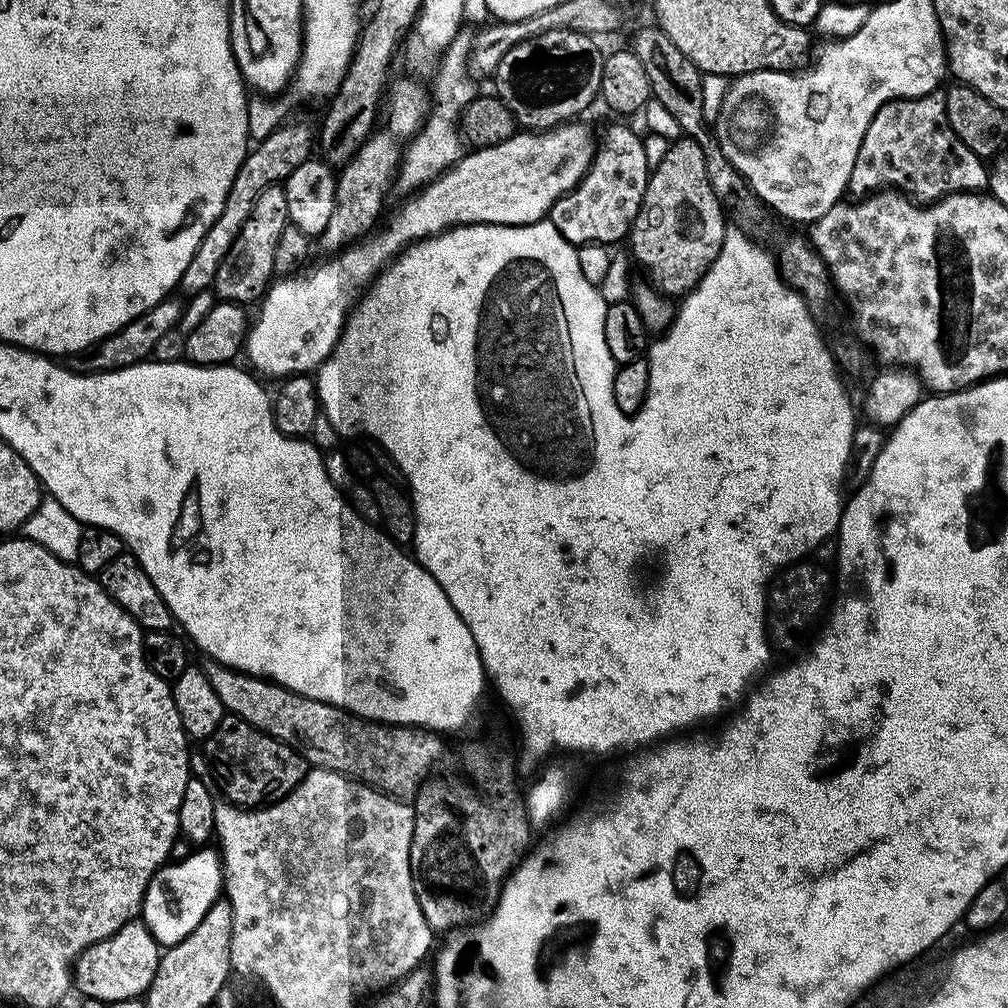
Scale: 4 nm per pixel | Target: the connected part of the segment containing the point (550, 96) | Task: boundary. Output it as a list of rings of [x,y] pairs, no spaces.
[[[559,28],[543,32],[538,38],[540,56],[536,60],[536,72],[541,80],[532,80],[532,60],[524,56],[524,44],[506,50],[502,62],[494,73],[495,95],[512,111],[512,116],[521,129],[530,132],[546,132],[560,124],[575,121],[600,95],[602,66],[605,53],[586,32],[571,32]]]

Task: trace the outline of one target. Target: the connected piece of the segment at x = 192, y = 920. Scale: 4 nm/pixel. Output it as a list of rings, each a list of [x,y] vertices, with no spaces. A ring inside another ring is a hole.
[[[192,854],[178,862],[165,863],[151,879],[144,896],[141,917],[161,947],[169,948],[184,941],[219,897],[223,883],[223,867],[220,858],[212,856]]]

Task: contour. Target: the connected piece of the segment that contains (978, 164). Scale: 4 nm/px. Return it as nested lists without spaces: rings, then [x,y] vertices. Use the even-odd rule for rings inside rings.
[[[937,90],[924,96],[892,100],[876,111],[870,126],[866,126],[862,146],[858,146],[858,158],[854,158],[854,170],[848,179],[847,191],[853,192],[853,197],[863,198],[881,190],[899,190],[917,202],[931,202],[955,192],[979,192],[987,189],[989,171],[989,165],[970,150],[951,128],[947,118],[945,93]]]

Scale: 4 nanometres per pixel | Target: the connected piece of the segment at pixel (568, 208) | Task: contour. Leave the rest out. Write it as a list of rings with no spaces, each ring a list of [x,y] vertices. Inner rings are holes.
[[[616,122],[604,132],[604,137],[599,137],[595,153],[592,157],[592,165],[588,167],[587,174],[584,175],[554,206],[548,211],[547,219],[552,221],[553,226],[566,238],[566,242],[574,245],[582,244],[603,244],[613,246],[627,237],[628,231],[632,228],[634,218],[642,206],[642,198],[646,194],[648,177],[650,175],[650,165],[646,158],[646,146],[642,136],[639,136],[632,128],[627,128],[627,123]]]

